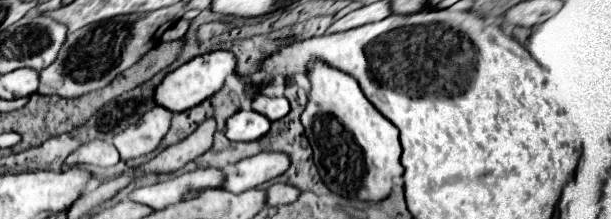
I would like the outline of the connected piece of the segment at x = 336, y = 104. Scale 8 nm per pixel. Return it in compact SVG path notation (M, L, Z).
M313 60L309 66L309 80L311 92L301 122L323 182L341 196L383 200L393 190L393 178L403 174L397 126L367 100L351 74L327 62Z

